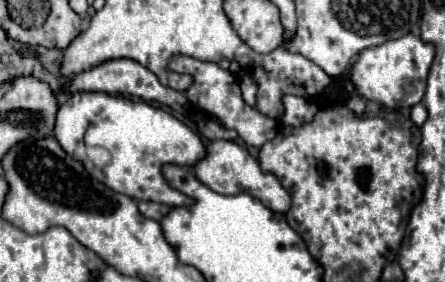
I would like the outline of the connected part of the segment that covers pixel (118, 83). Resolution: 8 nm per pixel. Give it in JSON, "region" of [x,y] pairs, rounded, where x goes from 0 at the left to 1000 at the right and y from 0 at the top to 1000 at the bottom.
{"region":[[[263,206],[263,213],[240,213],[227,220],[218,234],[209,234],[204,248],[191,248],[182,262],[173,262],[164,277],[164,298],[155,305],[160,326],[240,326],[240,333],[299,333],[312,340],[321,355],[353,355],[371,376],[380,376],[393,397],[416,397],[416,383],[425,376],[425,355],[411,326],[398,326],[389,312],[366,305],[353,270],[344,255],[335,255],[335,241],[308,227],[303,213],[290,206]]]}

